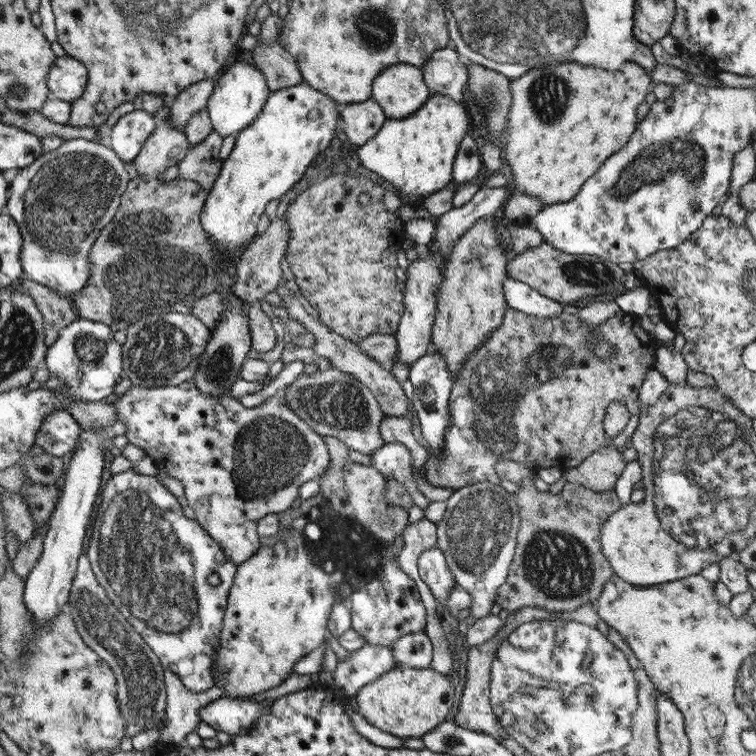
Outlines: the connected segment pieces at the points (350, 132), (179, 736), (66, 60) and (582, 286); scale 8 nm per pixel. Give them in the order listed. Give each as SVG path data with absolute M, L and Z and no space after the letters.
M372 98L364 102L345 105L341 111L343 132L350 142L357 145L363 145L371 139L382 128L386 119L387 116L382 107Z
M165 671L167 692L165 716L166 727L160 731L159 742L169 744L169 748L180 749L185 746L186 736L196 732L200 724L200 708L224 696L222 688L214 686L204 692L188 690L180 677L172 671Z
M67 54L56 58L51 73L47 76L47 86L51 96L72 103L83 96L88 85L88 76L87 66Z
M542 243L518 254L508 262L507 275L534 288L544 297L562 305L572 304L578 299L597 294L623 294L627 273L614 262L589 254L566 254L548 243Z

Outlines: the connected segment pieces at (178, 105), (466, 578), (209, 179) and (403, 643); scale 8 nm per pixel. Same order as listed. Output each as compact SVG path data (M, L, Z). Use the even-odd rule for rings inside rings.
M214 80L198 81L188 86L182 93L177 94L170 107L168 119L178 127L185 130L190 117L202 109L207 109L208 99L214 90Z
M482 481L453 491L447 499L442 520L437 523L437 547L444 554L448 569L456 578L458 585L472 596L469 615L476 620L491 614L490 609L494 606L496 592L508 578L508 571L510 571L517 545L518 526L520 526L518 510L513 491L507 490L502 484Z
M213 130L206 140L190 145L188 153L178 163L179 177L193 180L204 190L210 191L222 169L224 160L220 159L219 154L223 140L224 136Z
M423 631L402 635L392 645L394 660L400 665L415 669L430 668L433 646L428 635Z

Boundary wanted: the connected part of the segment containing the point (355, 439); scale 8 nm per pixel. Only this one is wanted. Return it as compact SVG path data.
M335 367L326 371L317 370L312 374L302 373L284 389L284 401L319 435L339 438L356 452L370 455L384 446L380 426L385 415L370 388L358 382L352 374L340 372Z

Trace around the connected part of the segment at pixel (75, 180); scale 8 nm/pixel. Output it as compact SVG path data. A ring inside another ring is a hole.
M85 138L70 139L54 152L43 153L32 165L19 169L8 186L5 213L12 215L23 235L20 264L24 276L68 299L82 293L90 278L90 248L104 226L119 212L123 193L131 179L125 162L110 146Z

